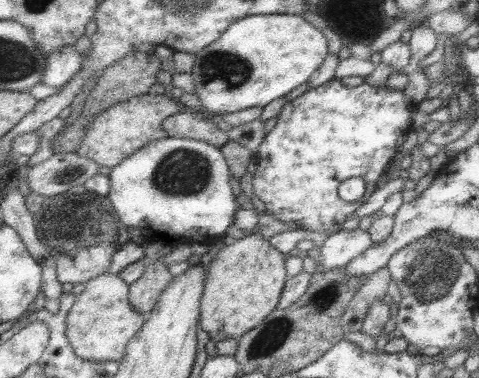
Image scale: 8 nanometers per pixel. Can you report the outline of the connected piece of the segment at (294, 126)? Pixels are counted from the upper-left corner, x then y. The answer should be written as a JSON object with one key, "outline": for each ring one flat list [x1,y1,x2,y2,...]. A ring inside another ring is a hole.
{"outline":[[332,78,331,80,323,83,323,85,318,85,314,88,309,87,309,89,303,92,300,96,286,102,286,104,281,108,281,111,276,115,277,120,275,125,260,141,258,150,255,153,257,169,252,176,251,181,253,186,253,196,257,197,257,199,261,200,261,202,265,204,265,211,271,213,271,215,273,215,273,219,287,223,295,222,295,224,299,224,299,228,301,228,301,230,307,232,329,232,329,230,337,230,338,227,341,229,341,227,350,224,347,216,349,216,349,214,353,214,353,212,355,212,362,203,367,201,367,197,369,197,369,195,371,195,371,193,376,189,377,180,385,173,385,170,389,167,389,163,392,161,393,156,398,153,397,137,399,137,399,135,407,135,407,133,411,131,410,123,413,106,415,106,415,103,405,99,401,90,394,90,393,88,389,88,387,85,381,88,374,88,373,86,363,83,354,87,348,87,342,85,339,80],[351,177,359,177,363,180,365,183,364,195,355,202,347,203,339,199,337,196,337,189,341,182]]}

